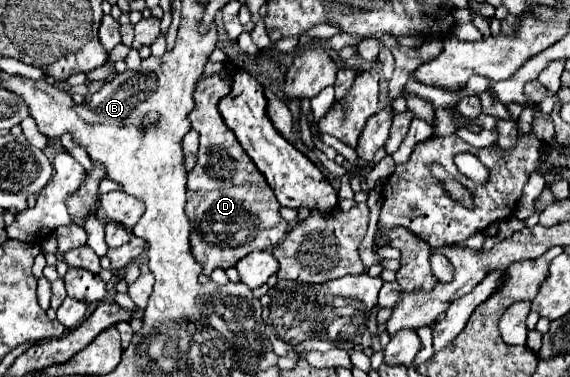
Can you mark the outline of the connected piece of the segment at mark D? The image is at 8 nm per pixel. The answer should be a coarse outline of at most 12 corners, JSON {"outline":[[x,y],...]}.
{"outline":[[204,76],[190,126],[190,250],[228,270],[288,222],[218,112],[232,82]]}

